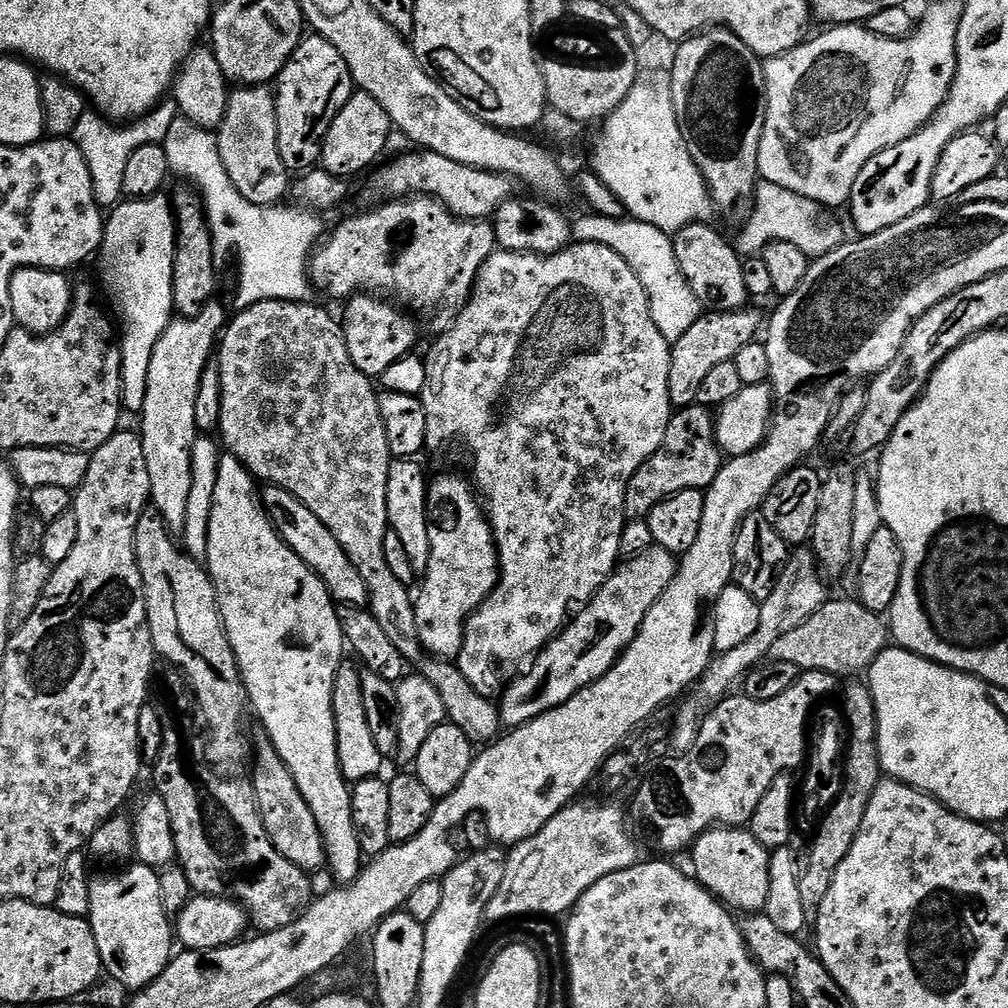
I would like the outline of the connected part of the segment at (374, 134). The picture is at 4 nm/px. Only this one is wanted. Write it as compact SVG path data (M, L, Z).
M355 91L327 131L320 166L340 179L353 178L381 154L390 134L392 135L391 120L378 100L365 92Z

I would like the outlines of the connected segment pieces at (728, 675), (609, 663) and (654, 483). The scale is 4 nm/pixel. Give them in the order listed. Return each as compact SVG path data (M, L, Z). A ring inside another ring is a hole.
M796 550L791 553L786 566L776 579L774 590L770 598L766 598L760 605L758 614L758 630L742 642L742 646L734 646L734 650L726 650L713 657L708 668L697 681L694 696L679 710L678 716L672 728L672 741L674 740L675 751L685 752L696 743L697 734L700 730L700 722L703 720L704 712L709 711L729 695L736 685L753 670L756 665L769 659L771 646L778 638L784 637L790 630L797 629L814 614L825 601L829 599L830 593L824 589L825 577L820 574L820 566L816 563L816 555L810 550Z
M671 547L648 548L641 556L625 559L594 594L589 604L583 605L571 617L564 631L536 653L527 665L528 673L503 689L498 700L501 721L508 726L527 724L535 716L549 712L566 703L578 690L602 678L619 660L624 649L638 634L650 606L662 598L676 576L677 557Z
M697 403L673 411L662 446L658 446L648 463L636 471L634 478L630 478L630 486L626 486L625 517L628 520L642 520L648 517L654 506L663 504L666 498L682 490L707 490L714 478L718 478L721 467L722 451L716 440L716 416Z

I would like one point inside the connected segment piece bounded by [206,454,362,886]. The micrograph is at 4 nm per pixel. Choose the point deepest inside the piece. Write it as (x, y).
(274, 608)

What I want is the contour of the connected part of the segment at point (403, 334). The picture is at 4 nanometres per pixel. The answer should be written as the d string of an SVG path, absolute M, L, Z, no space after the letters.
M357 294L343 308L342 327L346 350L350 350L350 362L354 362L354 366L358 366L362 374L378 378L383 372L390 370L390 366L394 366L398 358L409 355L415 349L412 347L416 344L417 321L395 303L372 294Z

